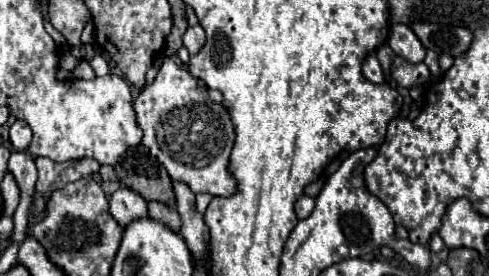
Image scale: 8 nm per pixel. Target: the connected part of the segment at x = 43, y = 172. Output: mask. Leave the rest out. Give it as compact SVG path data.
M36 157L34 163L38 167L38 181L36 181L32 207L30 207L32 215L38 215L46 209L46 203L56 189L62 189L70 181L78 181L80 177L92 175L100 169L100 163L96 159L78 159L78 161L56 163L46 157Z

